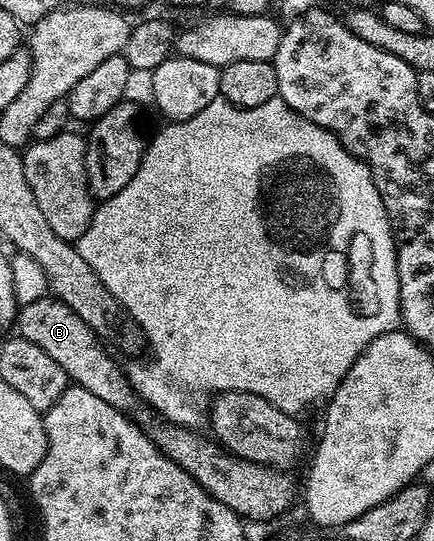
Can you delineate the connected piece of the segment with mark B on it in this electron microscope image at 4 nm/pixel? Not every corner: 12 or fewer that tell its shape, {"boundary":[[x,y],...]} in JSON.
{"boundary":[[54,296],[17,311],[18,337],[74,385],[132,412],[152,444],[248,523],[296,505],[288,471],[155,420],[99,335]]}

